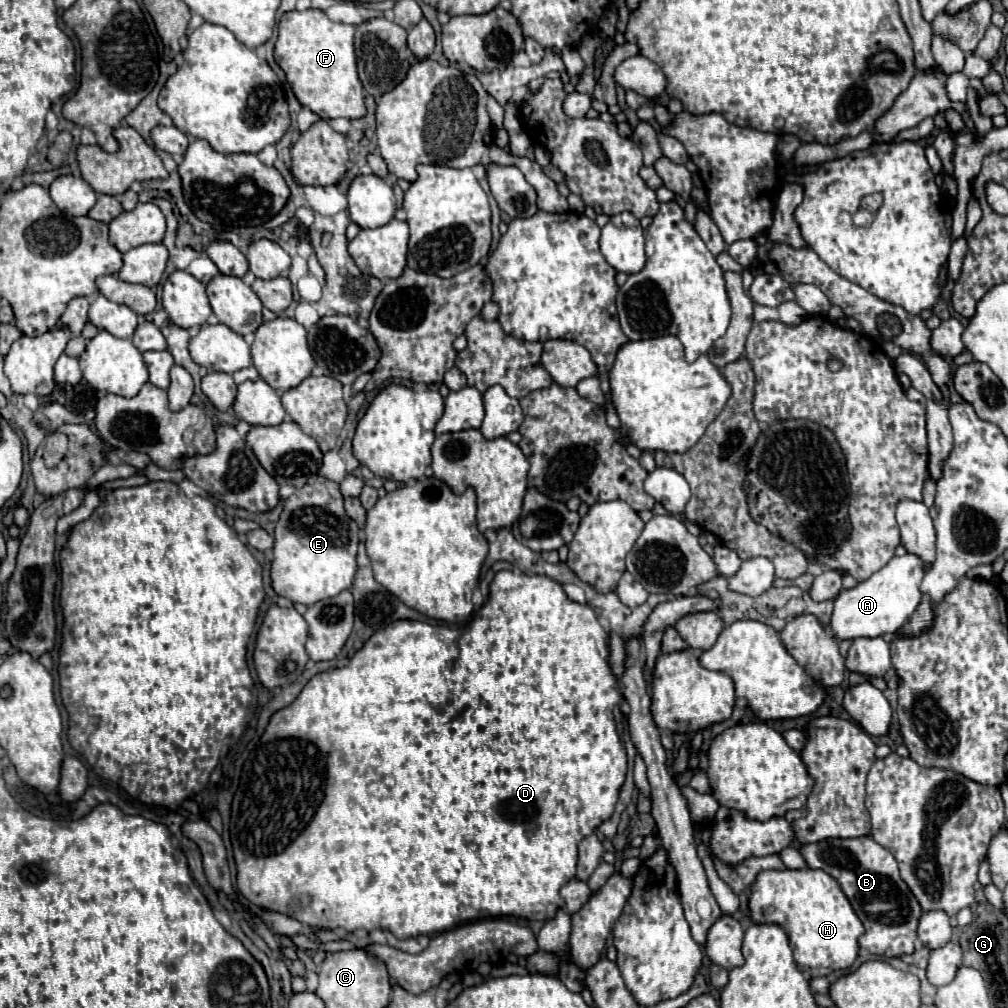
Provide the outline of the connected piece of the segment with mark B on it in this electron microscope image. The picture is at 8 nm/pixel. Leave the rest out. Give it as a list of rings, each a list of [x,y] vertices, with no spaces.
[[[865,836],[805,844],[799,848],[799,852],[809,868],[821,868],[839,882],[843,894],[849,898],[855,914],[865,926],[865,934],[859,938],[861,948],[887,958],[913,954],[921,906],[913,898],[909,886],[905,886],[905,882],[901,880],[897,860],[889,850],[879,846],[871,836]]]

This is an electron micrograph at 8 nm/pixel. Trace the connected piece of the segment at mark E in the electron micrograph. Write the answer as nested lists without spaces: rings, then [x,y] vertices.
[[[313,476],[303,488],[297,488],[283,504],[281,518],[275,526],[275,546],[273,546],[273,562],[271,562],[271,584],[279,596],[289,598],[291,602],[301,602],[311,606],[323,598],[337,596],[343,590],[349,590],[353,584],[353,576],[357,572],[357,544],[359,544],[359,528],[345,514],[343,496],[339,484],[327,480],[323,476]]]

